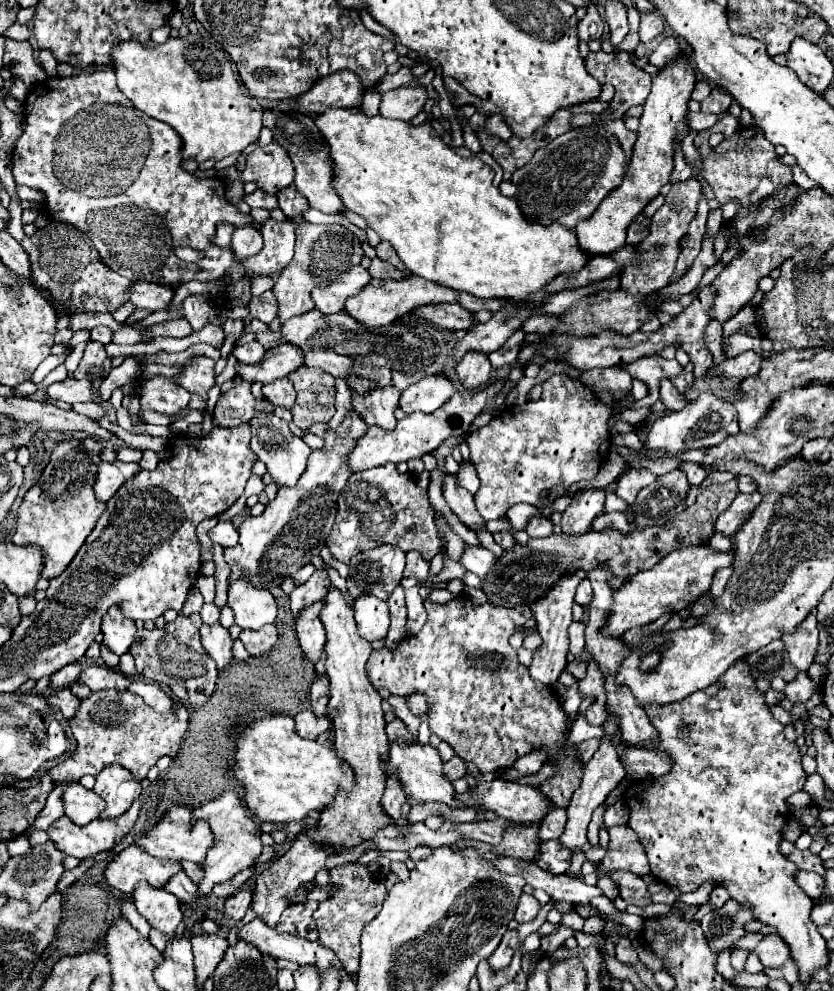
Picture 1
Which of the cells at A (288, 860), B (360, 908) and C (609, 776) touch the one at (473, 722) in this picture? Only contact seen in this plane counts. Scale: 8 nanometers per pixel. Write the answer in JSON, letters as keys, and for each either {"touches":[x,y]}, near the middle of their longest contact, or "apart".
{"A":{"touches":[367,673]},"B":"apart","C":{"touches":[577,787]}}

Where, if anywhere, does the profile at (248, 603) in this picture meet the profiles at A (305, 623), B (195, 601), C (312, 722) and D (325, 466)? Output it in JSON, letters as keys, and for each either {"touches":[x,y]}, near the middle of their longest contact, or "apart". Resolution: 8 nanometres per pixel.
{"A":"apart","B":"apart","C":"apart","D":{"touches":[252,585]}}

